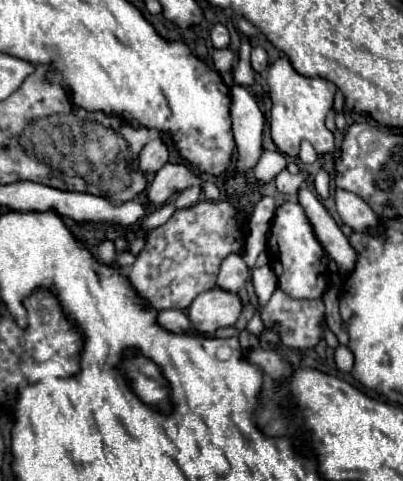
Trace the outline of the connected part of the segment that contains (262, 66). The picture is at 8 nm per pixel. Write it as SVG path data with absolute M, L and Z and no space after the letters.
M260 46L252 48L252 68L254 68L256 72L264 72L264 70L268 68L268 54L266 54L266 50L260 48Z

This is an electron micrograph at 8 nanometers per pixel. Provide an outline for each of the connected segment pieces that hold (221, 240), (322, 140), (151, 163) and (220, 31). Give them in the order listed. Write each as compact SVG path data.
M202 200L190 208L176 210L164 226L148 232L146 244L140 250L140 254L136 256L136 262L130 266L128 278L130 278L132 286L136 288L136 292L146 300L146 304L154 306L156 310L166 310L166 308L186 310L200 292L212 290L216 286L220 262L228 254L242 254L244 238L246 238L244 228L236 220L236 208L228 200L218 200L218 202Z
M278 58L274 64L270 64L268 70L268 86L270 86L270 100L272 100L272 116L270 116L270 134L274 144L280 152L284 152L290 158L298 156L300 142L308 140L318 154L332 154L334 148L334 136L326 128L324 118L328 110L332 108L336 86L332 82L326 82L324 78L306 78L298 74L290 60Z
M160 134L152 136L152 140L148 140L148 144L142 148L140 156L138 156L138 168L144 174L154 174L158 172L164 164L168 162L168 146L166 142L160 138Z
M214 24L212 32L210 32L210 40L212 40L214 48L226 48L230 44L228 42L228 30L222 24Z

